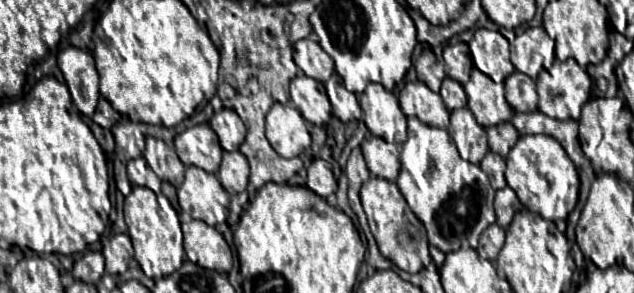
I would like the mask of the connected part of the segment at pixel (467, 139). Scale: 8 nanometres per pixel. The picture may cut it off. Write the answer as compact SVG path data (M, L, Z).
M454 109L450 113L450 125L448 125L448 133L454 139L460 155L478 165L482 155L486 155L488 151L488 141L486 141L486 131L482 125L476 123L474 115L470 109Z

